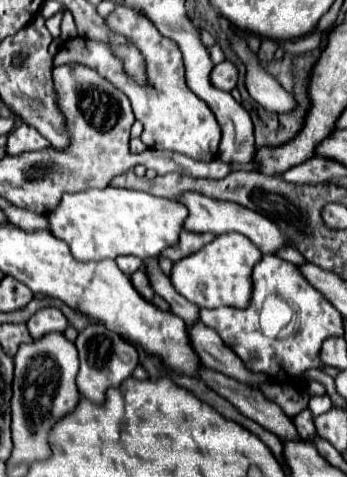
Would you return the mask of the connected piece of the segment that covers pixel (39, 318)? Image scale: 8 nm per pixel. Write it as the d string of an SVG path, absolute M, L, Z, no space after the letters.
M44 308L44 310L36 312L26 324L28 324L32 338L36 338L36 340L46 334L52 334L52 332L64 334L64 330L70 326L68 318L58 308Z

